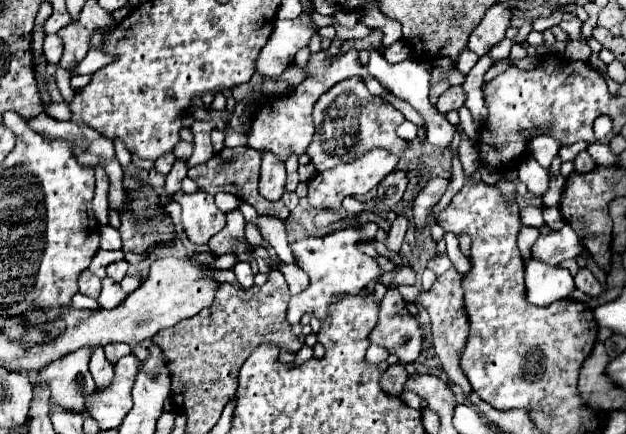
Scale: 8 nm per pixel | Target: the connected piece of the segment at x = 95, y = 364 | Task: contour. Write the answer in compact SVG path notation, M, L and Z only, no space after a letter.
M97 347L97 349L93 351L91 361L89 361L89 369L91 369L91 375L93 375L97 387L109 387L109 385L111 385L113 365L105 359L103 347Z

